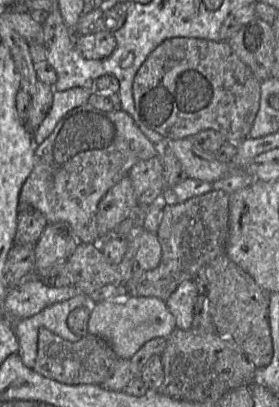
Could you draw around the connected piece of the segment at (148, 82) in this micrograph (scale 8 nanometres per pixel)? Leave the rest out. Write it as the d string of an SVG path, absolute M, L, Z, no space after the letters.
M175 37L164 40L158 45L145 59L137 71L132 85L133 95L133 110L128 113L136 123L136 125L144 132L156 132L161 135L166 141L172 141L183 138L191 138L195 134L212 129L220 132L225 141L239 143L240 141L249 137L250 130L253 126L254 120L258 114L261 98L261 81L259 81L250 68L245 65L233 52L227 40L212 41L201 38L183 38Z

